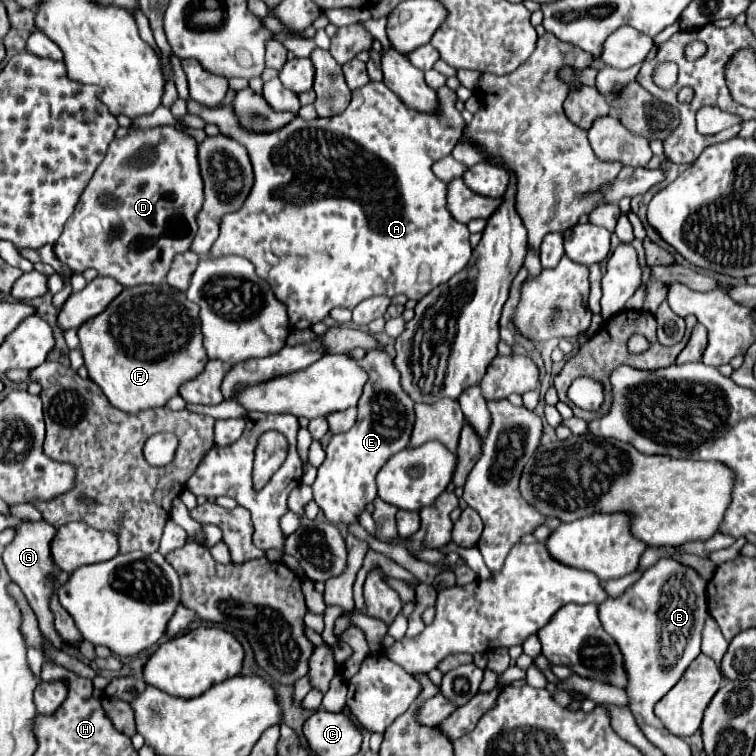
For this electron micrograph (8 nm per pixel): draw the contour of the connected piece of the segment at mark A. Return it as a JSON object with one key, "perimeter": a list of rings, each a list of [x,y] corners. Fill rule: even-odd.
{"perimeter":[[[369,82],[369,84],[353,90],[353,100],[343,114],[337,114],[333,118],[315,118],[315,120],[303,120],[303,118],[297,116],[289,126],[285,126],[277,132],[271,132],[271,134],[255,134],[255,132],[241,130],[237,126],[237,118],[233,116],[233,110],[229,106],[205,108],[205,106],[199,106],[197,102],[193,102],[189,98],[187,100],[187,112],[189,114],[195,114],[195,116],[203,118],[205,122],[217,124],[223,134],[227,134],[227,136],[231,136],[237,142],[247,146],[247,152],[249,152],[249,158],[251,158],[251,164],[253,164],[253,174],[255,174],[253,190],[249,192],[249,198],[243,202],[241,210],[237,210],[233,214],[227,214],[221,220],[221,234],[211,248],[211,256],[235,254],[235,256],[249,258],[249,262],[255,266],[257,274],[263,280],[269,282],[275,298],[287,306],[289,324],[295,330],[307,330],[309,326],[313,326],[313,324],[321,322],[325,316],[329,316],[329,312],[337,306],[355,308],[361,300],[377,296],[377,294],[385,294],[389,298],[393,298],[397,294],[403,294],[411,300],[421,300],[435,286],[445,284],[451,276],[455,276],[457,272],[461,272],[461,268],[465,268],[465,264],[471,258],[471,246],[469,246],[467,226],[457,222],[447,210],[447,202],[445,202],[447,182],[441,182],[431,172],[431,160],[441,160],[447,154],[451,154],[451,150],[455,148],[455,144],[461,138],[461,132],[465,128],[465,120],[463,120],[461,112],[457,112],[457,108],[455,108],[455,100],[457,100],[455,92],[449,90],[447,86],[443,86],[443,88],[437,90],[437,98],[439,98],[439,106],[437,106],[435,112],[417,112],[413,108],[407,108],[401,102],[401,98],[395,96],[383,82]]]}

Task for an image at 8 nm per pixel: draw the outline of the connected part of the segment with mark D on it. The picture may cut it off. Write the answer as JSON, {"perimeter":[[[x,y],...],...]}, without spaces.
{"perimeter":[[[155,126],[147,130],[129,130],[125,138],[113,138],[109,150],[95,170],[73,218],[65,224],[55,244],[57,258],[65,262],[73,274],[95,268],[101,276],[117,278],[123,286],[163,284],[175,254],[189,250],[197,234],[197,212],[203,206],[203,180],[197,162],[197,142],[175,126]]]}

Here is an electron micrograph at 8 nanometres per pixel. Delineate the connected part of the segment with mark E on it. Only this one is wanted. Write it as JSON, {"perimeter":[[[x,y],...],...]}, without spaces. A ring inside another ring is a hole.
{"perimeter":[[[377,346],[367,350],[367,354],[359,360],[359,366],[369,378],[357,402],[357,422],[353,430],[329,440],[325,448],[327,456],[317,470],[317,480],[313,482],[313,500],[319,504],[325,518],[333,524],[343,522],[345,526],[357,522],[365,506],[375,500],[377,472],[393,454],[407,448],[415,422],[415,402],[401,388],[401,376],[393,364],[393,356],[383,346]]]}

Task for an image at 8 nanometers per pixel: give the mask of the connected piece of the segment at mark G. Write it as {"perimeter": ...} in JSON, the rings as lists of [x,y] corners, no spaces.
{"perimeter":[[[45,520],[43,522],[23,522],[17,526],[17,536],[11,544],[5,546],[1,558],[7,566],[11,580],[23,590],[29,606],[33,608],[33,612],[39,620],[39,630],[57,650],[61,650],[63,642],[53,626],[53,612],[49,610],[49,594],[53,590],[49,590],[49,582],[45,582],[45,578],[49,578],[49,570],[57,570],[57,566],[53,566],[53,558],[51,558],[51,540],[55,534],[57,534],[57,530],[53,526],[49,526]]]}

